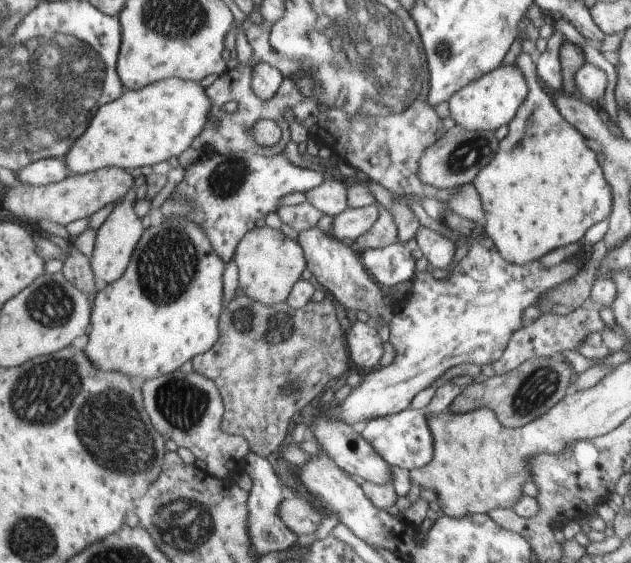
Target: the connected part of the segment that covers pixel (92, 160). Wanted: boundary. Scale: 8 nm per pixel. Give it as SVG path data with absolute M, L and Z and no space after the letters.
M178 77L139 91L127 90L121 99L100 109L89 129L77 134L77 144L66 156L68 166L73 174L88 174L108 167L136 170L178 157L206 126L212 105L210 94L199 82Z

